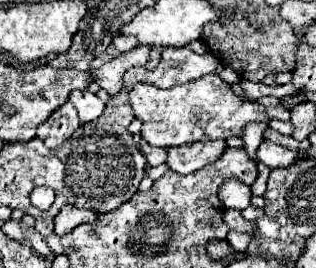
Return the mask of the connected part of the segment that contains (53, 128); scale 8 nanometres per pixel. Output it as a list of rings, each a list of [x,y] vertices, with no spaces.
[[[64,103],[60,109],[56,109],[40,127],[38,127],[38,139],[44,141],[50,149],[62,145],[66,139],[72,137],[72,133],[80,127],[80,119],[76,115],[76,109],[72,103]]]

